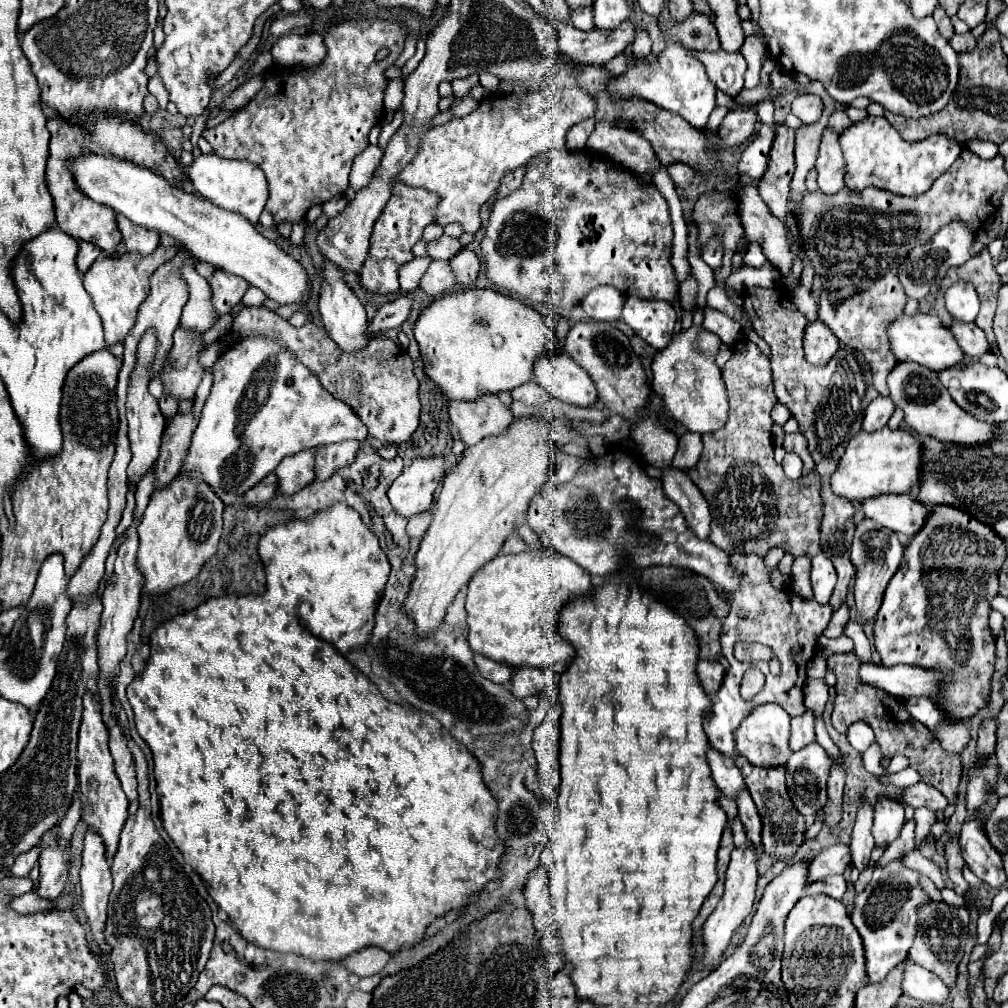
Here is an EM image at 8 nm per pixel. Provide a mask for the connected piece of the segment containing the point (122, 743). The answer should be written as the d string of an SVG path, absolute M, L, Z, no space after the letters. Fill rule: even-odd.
M114 724L110 728L110 752L116 764L116 774L118 780L122 782L122 790L128 796L128 800L138 800L138 792L136 792L136 774L134 774L134 760L132 754L126 746L126 738L124 732L118 724Z

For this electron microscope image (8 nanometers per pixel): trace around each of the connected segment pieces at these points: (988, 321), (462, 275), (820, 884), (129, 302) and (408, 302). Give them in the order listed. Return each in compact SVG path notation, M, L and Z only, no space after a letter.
M984 246L980 250L978 256L970 258L966 264L956 268L958 276L966 282L972 282L976 286L976 292L980 296L982 308L980 314L976 318L976 324L986 332L990 344L992 344L992 352L994 352L994 340L992 340L992 318L994 318L994 310L996 310L996 294L1002 286L1002 278L1000 274L994 270L992 264L992 256L988 252L988 246Z
M464 248L452 258L452 268L458 276L458 284L472 286L480 268L482 268L482 262L480 262L480 256L476 252Z
M828 876L824 880L816 880L812 884L806 884L806 894L826 894L830 898L836 898L840 900L842 894L846 892L846 878L844 876Z
M160 244L156 252L152 252L150 256L138 256L130 252L122 256L104 256L96 260L96 264L92 264L92 268L84 274L84 288L88 290L96 310L100 312L108 348L118 342L124 342L124 336L128 336L128 332L134 328L138 308L142 300L148 296L152 272L164 262L168 262L172 256L176 256L176 252L178 248L174 244L166 244L166 246Z
M410 294L406 296L398 296L396 300L392 300L390 304L384 304L376 316L372 318L372 322L368 324L368 332L370 334L376 334L376 332L382 332L382 330L390 330L390 328L398 328L408 316L410 316L410 310L412 310L412 302L414 298Z

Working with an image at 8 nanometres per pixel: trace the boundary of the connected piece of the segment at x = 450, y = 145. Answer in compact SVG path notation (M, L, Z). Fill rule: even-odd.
M564 88L564 90L556 90L556 94L552 96L552 90L540 90L540 92L530 92L524 96L496 96L492 100L492 96L484 98L478 106L478 110L470 112L464 118L452 118L446 124L434 126L430 128L420 142L420 150L418 156L396 176L396 182L404 182L408 186L420 186L426 190L432 190L436 194L440 194L440 204L436 210L436 222L446 226L450 222L458 222L462 224L464 232L476 232L480 228L480 206L498 190L502 176L506 176L508 172L526 166L526 162L530 158L534 158L540 152L546 150L560 150L566 144L566 134L568 130L586 120L592 118L596 114L596 98L592 94L588 94L584 88Z

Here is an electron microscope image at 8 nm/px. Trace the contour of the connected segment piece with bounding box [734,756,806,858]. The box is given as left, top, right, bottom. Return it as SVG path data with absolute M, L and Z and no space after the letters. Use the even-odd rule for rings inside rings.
M738 756L736 760L736 766L740 768L742 776L744 776L744 782L748 786L748 792L758 808L758 814L762 818L762 844L764 844L764 850L776 858L788 858L788 856L794 856L796 848L802 844L804 840L804 832L806 832L806 826L804 826L804 818L796 812L796 808L792 806L792 800L786 792L786 784L784 784L784 768L758 768L758 766L752 766L744 756Z

